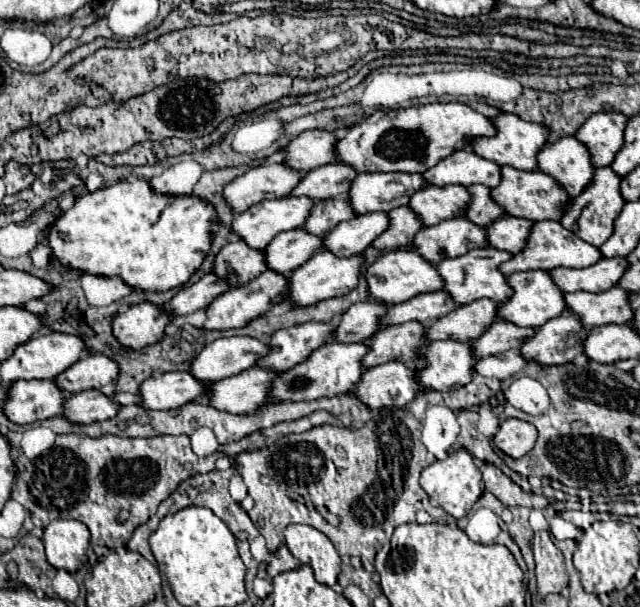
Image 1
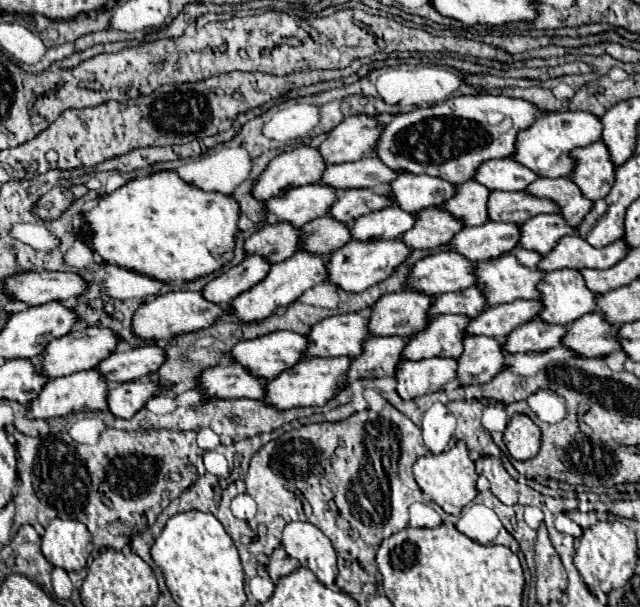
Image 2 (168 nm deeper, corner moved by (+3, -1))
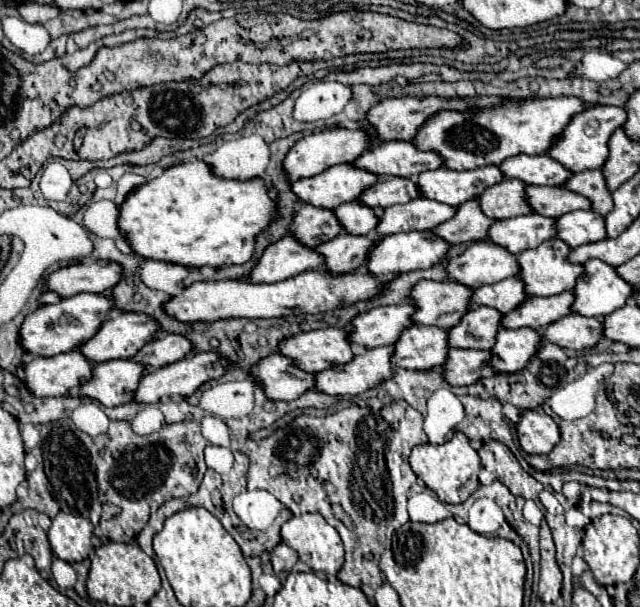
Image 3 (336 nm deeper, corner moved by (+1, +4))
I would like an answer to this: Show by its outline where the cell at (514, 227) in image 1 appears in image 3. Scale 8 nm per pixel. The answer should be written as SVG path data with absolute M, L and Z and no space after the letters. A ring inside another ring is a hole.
M571 211L557 217L557 237L569 247L605 239L605 223L599 213L593 211Z

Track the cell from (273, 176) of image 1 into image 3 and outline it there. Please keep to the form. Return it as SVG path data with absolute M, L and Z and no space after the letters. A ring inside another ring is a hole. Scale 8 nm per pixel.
M363 127L363 129L323 129L317 133L311 133L303 139L299 139L291 151L285 155L283 159L283 173L287 177L289 183L295 183L297 179L305 179L305 177L313 177L319 175L321 171L333 167L333 165L341 165L341 163L351 163L355 161L365 149L371 147L371 129Z

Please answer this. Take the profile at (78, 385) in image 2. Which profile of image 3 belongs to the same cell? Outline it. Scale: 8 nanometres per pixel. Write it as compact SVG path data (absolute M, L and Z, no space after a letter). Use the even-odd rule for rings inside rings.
M129 359L97 363L93 367L91 379L81 383L79 397L95 399L105 407L129 403L133 399L133 391L137 389L139 379L143 377L143 371L143 365Z

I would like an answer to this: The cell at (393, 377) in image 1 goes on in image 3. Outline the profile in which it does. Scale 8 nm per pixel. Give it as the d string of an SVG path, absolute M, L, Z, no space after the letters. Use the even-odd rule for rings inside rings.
M449 349L443 363L443 377L449 385L471 385L479 381L479 371L487 365L489 351Z

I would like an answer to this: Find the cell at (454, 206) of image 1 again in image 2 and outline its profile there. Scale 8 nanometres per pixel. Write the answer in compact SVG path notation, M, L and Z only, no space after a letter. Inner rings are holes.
M469 180L467 184L459 184L455 188L459 188L459 192L451 200L447 200L445 210L461 218L465 226L487 224L489 222L487 200L489 200L491 190L475 180Z

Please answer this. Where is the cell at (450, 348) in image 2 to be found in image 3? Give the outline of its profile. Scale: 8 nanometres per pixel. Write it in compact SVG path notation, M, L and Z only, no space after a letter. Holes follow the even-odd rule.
M473 307L461 321L447 331L449 347L457 349L491 349L495 345L495 333L499 331L501 313L491 307Z

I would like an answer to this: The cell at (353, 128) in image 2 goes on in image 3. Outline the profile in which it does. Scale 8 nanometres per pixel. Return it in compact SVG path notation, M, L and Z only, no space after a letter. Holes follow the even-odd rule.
M399 97L399 99L385 99L377 105L373 105L367 115L365 121L369 127L373 127L373 131L377 131L377 141L409 141L417 129L423 125L423 121L441 111L441 109L455 109L455 111L471 111L473 105L467 105L459 99L441 99L441 97L425 97L425 99L415 99L415 97Z

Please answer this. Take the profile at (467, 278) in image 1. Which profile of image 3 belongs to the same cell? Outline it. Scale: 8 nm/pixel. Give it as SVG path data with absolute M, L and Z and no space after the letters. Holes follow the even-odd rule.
M547 239L545 243L541 243L541 247L521 251L517 255L517 263L521 263L521 275L515 275L515 277L521 279L521 283L525 283L525 293L549 297L549 295L557 295L563 291L571 291L575 287L577 277L581 277L583 273L583 265L569 263L565 259L567 253L569 253L569 247L559 239Z

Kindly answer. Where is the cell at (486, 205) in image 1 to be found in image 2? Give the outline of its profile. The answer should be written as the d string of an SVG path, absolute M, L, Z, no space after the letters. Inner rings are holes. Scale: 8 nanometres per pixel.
M491 192L487 212L495 222L521 224L537 214L555 214L559 206L553 200L541 200L527 192Z

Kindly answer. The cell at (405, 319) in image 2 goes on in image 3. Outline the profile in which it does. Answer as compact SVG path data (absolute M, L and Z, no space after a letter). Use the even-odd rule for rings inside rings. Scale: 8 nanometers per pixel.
M429 281L429 283L417 283L417 287L413 287L413 305L417 307L417 311L413 313L413 321L417 325L435 325L441 329L451 329L453 325L459 323L459 319L463 317L463 313L469 309L469 297L471 297L471 289L457 283L457 281Z

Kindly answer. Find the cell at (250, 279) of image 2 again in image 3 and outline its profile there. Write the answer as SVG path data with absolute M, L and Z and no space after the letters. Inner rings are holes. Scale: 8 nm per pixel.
M283 237L263 251L251 273L243 279L247 283L277 283L317 267L323 267L321 255L295 241L295 237Z

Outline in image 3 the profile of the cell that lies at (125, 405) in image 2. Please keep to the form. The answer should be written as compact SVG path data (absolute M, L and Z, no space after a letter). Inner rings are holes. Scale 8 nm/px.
M195 353L195 355L191 355L191 359L181 359L181 363L171 363L171 365L151 369L149 373L145 373L141 377L141 383L135 391L135 395L133 395L133 401L149 405L149 403L159 403L161 399L167 399L171 395L187 397L195 389L199 389L205 381L221 377L225 373L225 369L227 369L227 363L217 353Z

